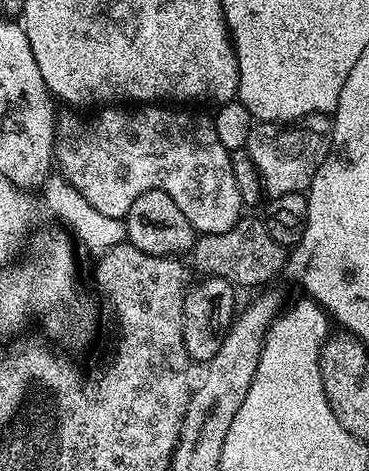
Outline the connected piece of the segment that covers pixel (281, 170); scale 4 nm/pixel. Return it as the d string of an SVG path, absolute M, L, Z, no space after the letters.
M315 115L303 118L285 127L275 127L270 123L255 124L252 135L248 135L246 154L258 172L258 179L267 198L280 195L306 193L316 171L330 153L332 144L332 121L329 116Z

